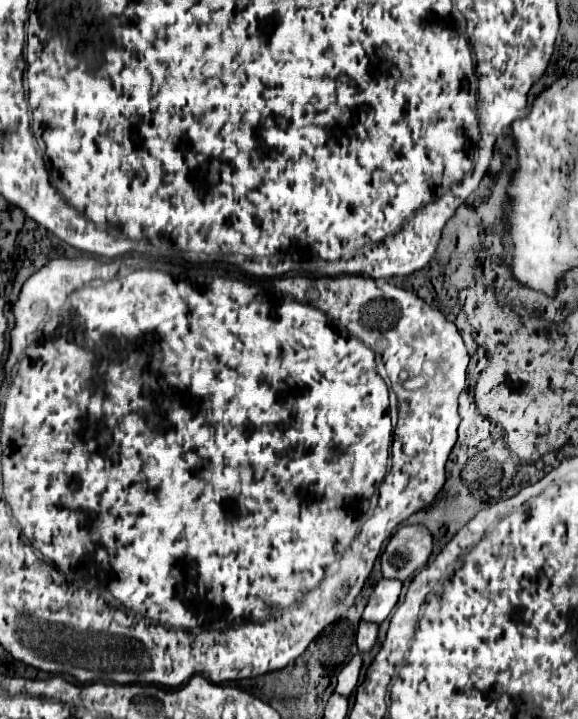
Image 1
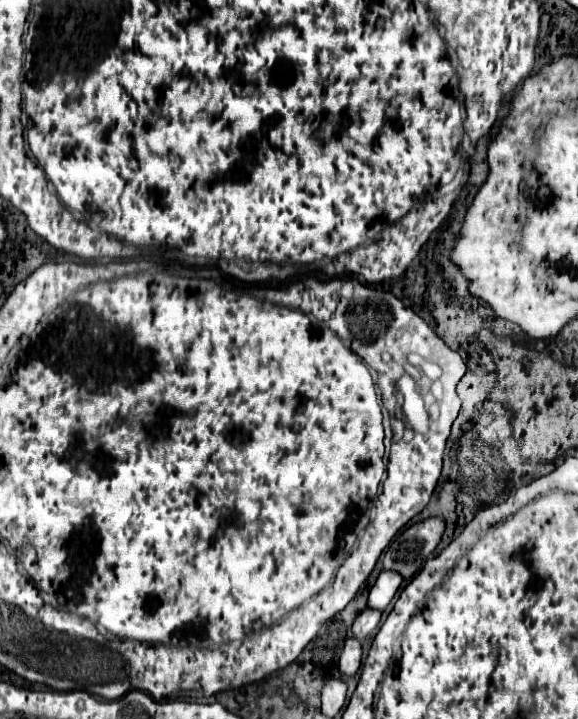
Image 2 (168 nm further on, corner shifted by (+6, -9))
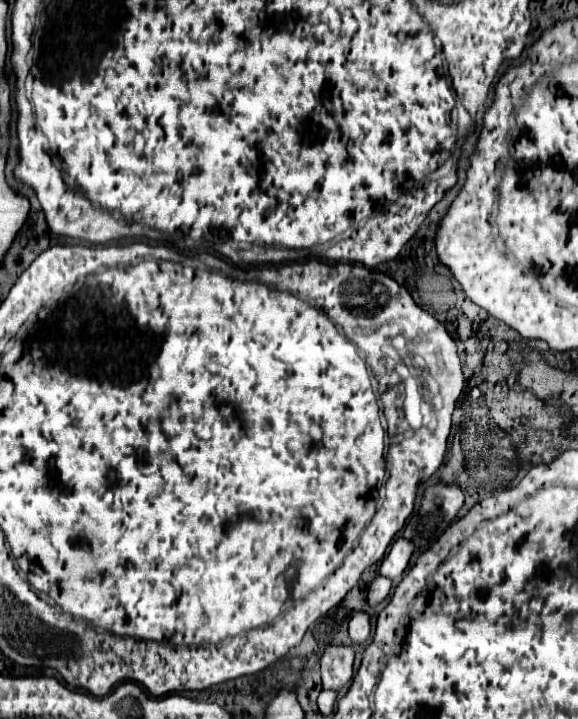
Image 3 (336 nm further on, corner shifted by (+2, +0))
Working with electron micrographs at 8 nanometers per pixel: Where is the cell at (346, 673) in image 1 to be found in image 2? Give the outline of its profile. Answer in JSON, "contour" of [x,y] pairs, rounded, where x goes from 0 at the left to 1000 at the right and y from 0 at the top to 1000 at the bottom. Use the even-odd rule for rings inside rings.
{"contour":[[[606,886],[588,911],[592,939],[612,939],[623,930],[623,919],[626,919],[626,894],[616,886]]]}

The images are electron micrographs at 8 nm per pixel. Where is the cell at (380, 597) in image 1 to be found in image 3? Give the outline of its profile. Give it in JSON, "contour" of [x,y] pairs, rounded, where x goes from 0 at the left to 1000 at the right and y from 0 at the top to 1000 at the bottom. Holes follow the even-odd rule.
{"contour":[[[689,748],[675,765],[675,771],[661,779],[661,787],[657,787],[657,798],[668,801],[671,807],[685,807],[692,804],[706,784],[709,784],[709,776],[713,776],[713,765],[716,759],[709,754],[702,754],[699,748]]]}

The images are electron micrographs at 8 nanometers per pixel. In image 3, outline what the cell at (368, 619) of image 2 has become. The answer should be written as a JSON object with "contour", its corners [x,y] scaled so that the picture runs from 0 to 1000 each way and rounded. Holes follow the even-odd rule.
{"contour":[[[654,801],[644,812],[640,812],[640,821],[637,821],[637,843],[654,843],[657,837],[664,837],[668,834],[668,829],[675,826],[675,821],[678,821],[678,809],[675,807],[668,807],[664,801]]]}

